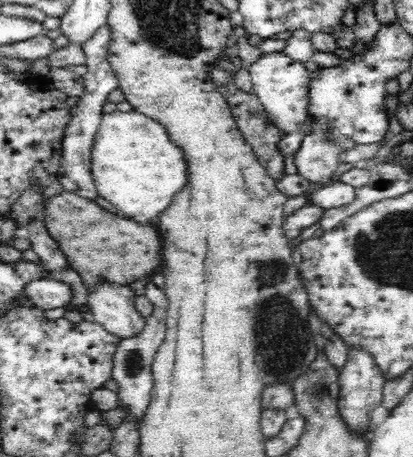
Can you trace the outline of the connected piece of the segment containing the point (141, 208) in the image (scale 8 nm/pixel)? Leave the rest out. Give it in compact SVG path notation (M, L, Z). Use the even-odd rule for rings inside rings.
M116 110L101 117L93 141L91 176L98 193L116 205L122 215L148 223L170 207L174 195L188 181L188 169L182 149L170 143L161 123L134 110Z

